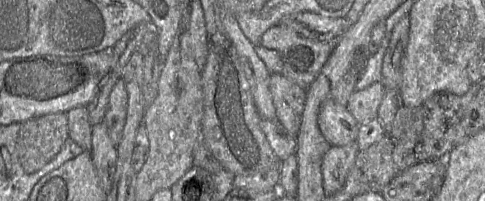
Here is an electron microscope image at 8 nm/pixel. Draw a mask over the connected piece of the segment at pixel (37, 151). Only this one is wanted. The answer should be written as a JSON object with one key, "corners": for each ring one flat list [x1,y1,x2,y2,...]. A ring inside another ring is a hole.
{"corners":[[65,112,43,115,20,123,16,148,26,173,44,167,61,149,68,134]]}

